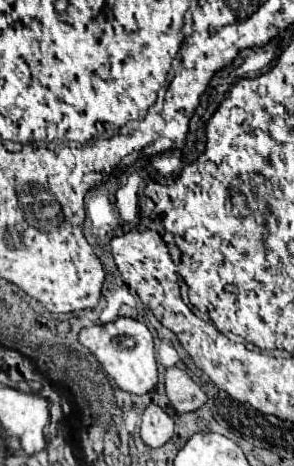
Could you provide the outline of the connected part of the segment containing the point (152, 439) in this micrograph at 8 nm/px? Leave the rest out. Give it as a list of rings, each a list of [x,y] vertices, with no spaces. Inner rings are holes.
[[[150,404],[142,414],[140,436],[142,442],[150,448],[160,448],[174,434],[174,420],[156,404]]]

